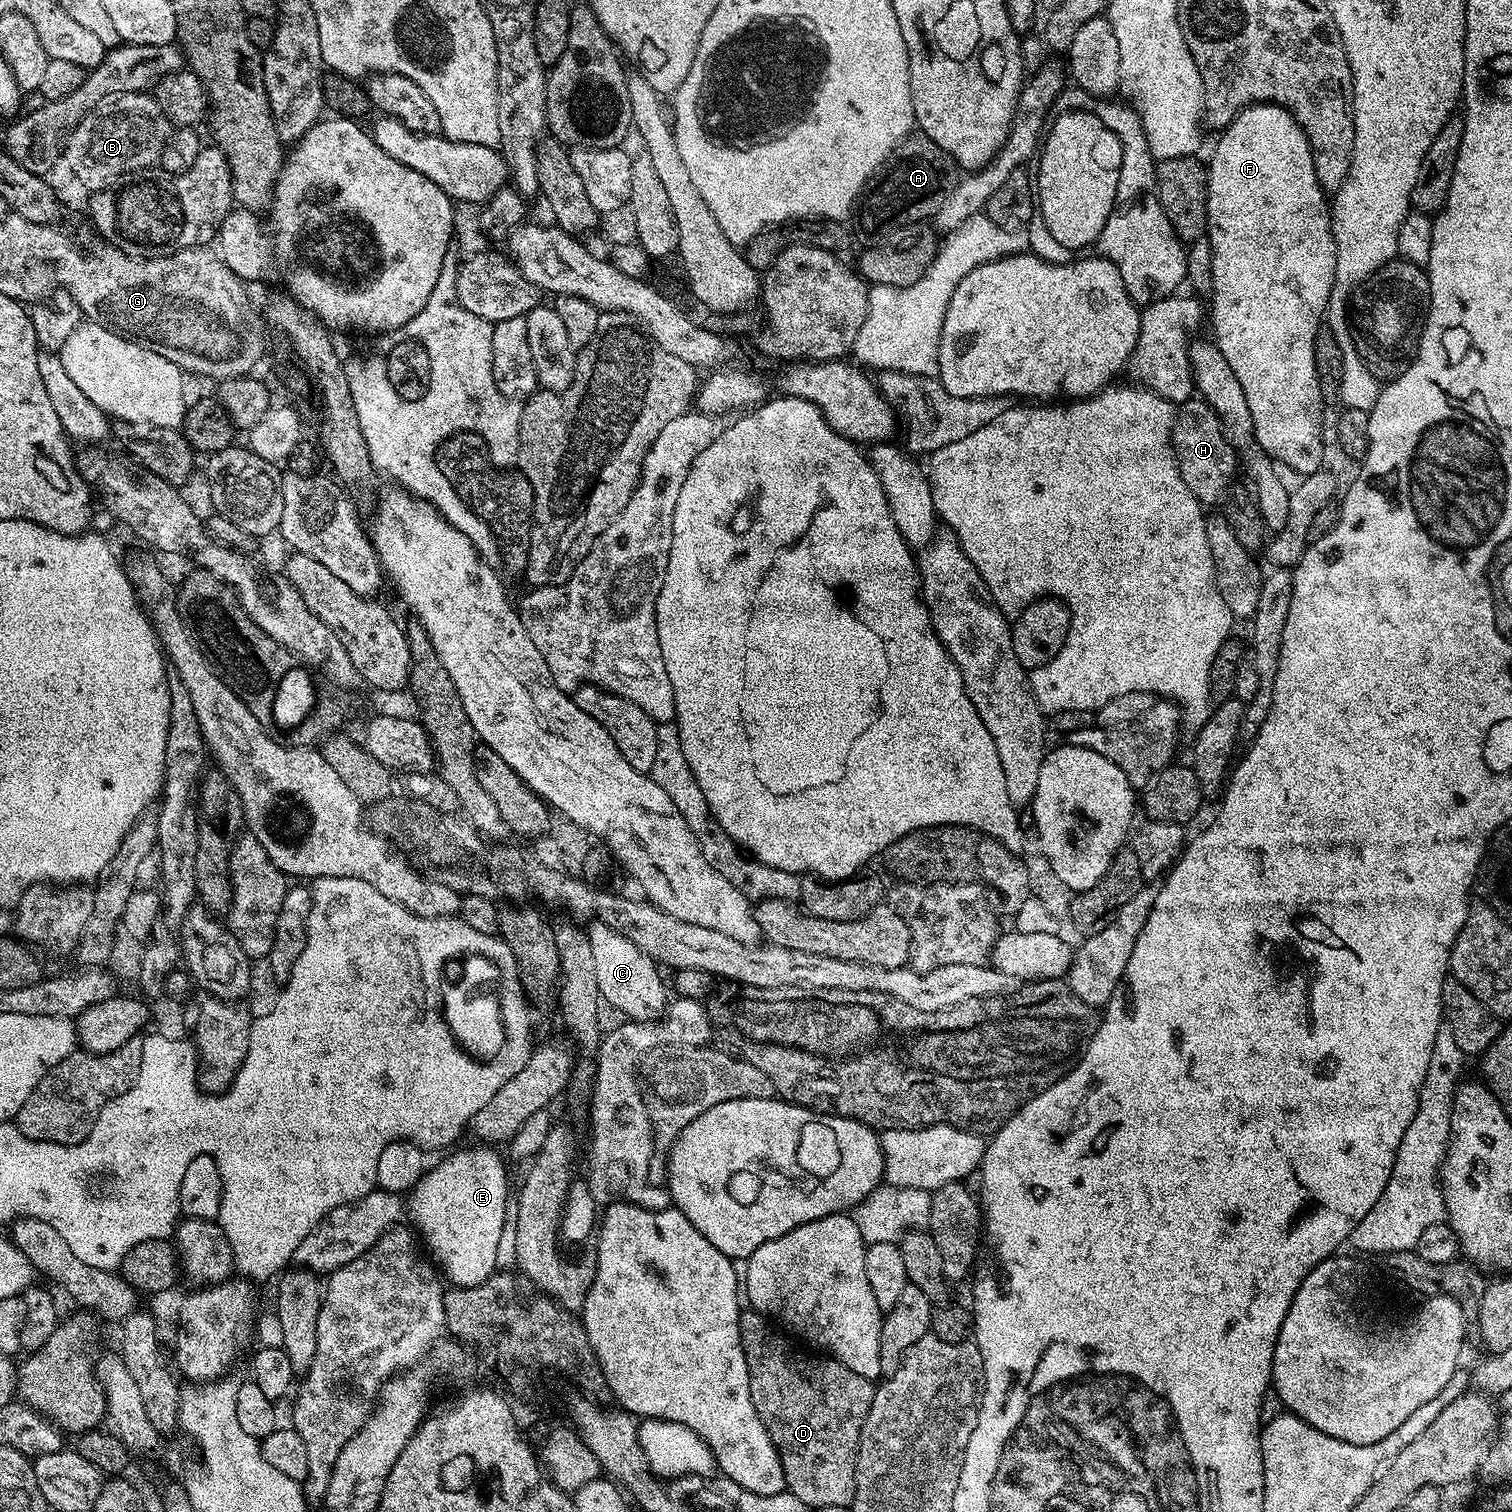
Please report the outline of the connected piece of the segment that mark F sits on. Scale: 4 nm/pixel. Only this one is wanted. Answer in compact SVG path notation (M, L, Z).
M1251 104L1235 116L1227 128L1219 133L1216 149L1212 152L1212 161L1207 161L1208 169L1208 231L1210 250L1213 252L1213 280L1210 291L1212 298L1212 332L1214 343L1222 350L1222 358L1230 362L1230 370L1242 382L1246 402L1250 405L1250 418L1254 418L1256 441L1267 450L1273 461L1285 464L1303 478L1321 471L1324 464L1324 422L1326 423L1326 405L1316 396L1315 336L1322 327L1322 317L1327 313L1328 301L1333 299L1332 287L1335 280L1334 234L1332 233L1332 213L1330 200L1324 187L1318 182L1314 170L1312 147L1308 145L1308 135L1285 108L1278 104Z

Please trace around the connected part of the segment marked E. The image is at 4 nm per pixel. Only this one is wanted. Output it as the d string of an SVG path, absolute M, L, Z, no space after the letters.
M476 1146L480 1148L460 1148L457 1147L455 1150L457 1152L449 1151L441 1164L436 1164L425 1171L424 1177L419 1180L415 1188L411 1192L407 1193L406 1196L406 1216L407 1219L412 1219L411 1223L414 1225L415 1231L419 1233L422 1237L424 1235L423 1243L426 1245L428 1243L427 1251L430 1253L431 1259L435 1261L438 1265L439 1271L442 1273L443 1279L447 1281L449 1285L458 1287L458 1288L469 1288L470 1286L478 1286L482 1282L486 1282L486 1278L490 1278L493 1272L497 1271L495 1264L495 1254L498 1249L498 1242L501 1241L501 1235L506 1227L506 1221L504 1219L509 1219L510 1216L510 1200L508 1204L508 1172L504 1169L504 1160L499 1156L497 1149L492 1146Z

